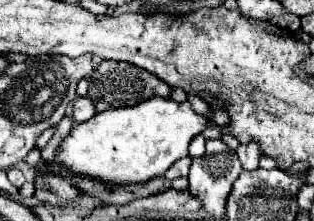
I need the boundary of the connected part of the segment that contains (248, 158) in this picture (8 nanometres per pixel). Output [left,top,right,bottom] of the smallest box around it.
[236,143,260,171]

